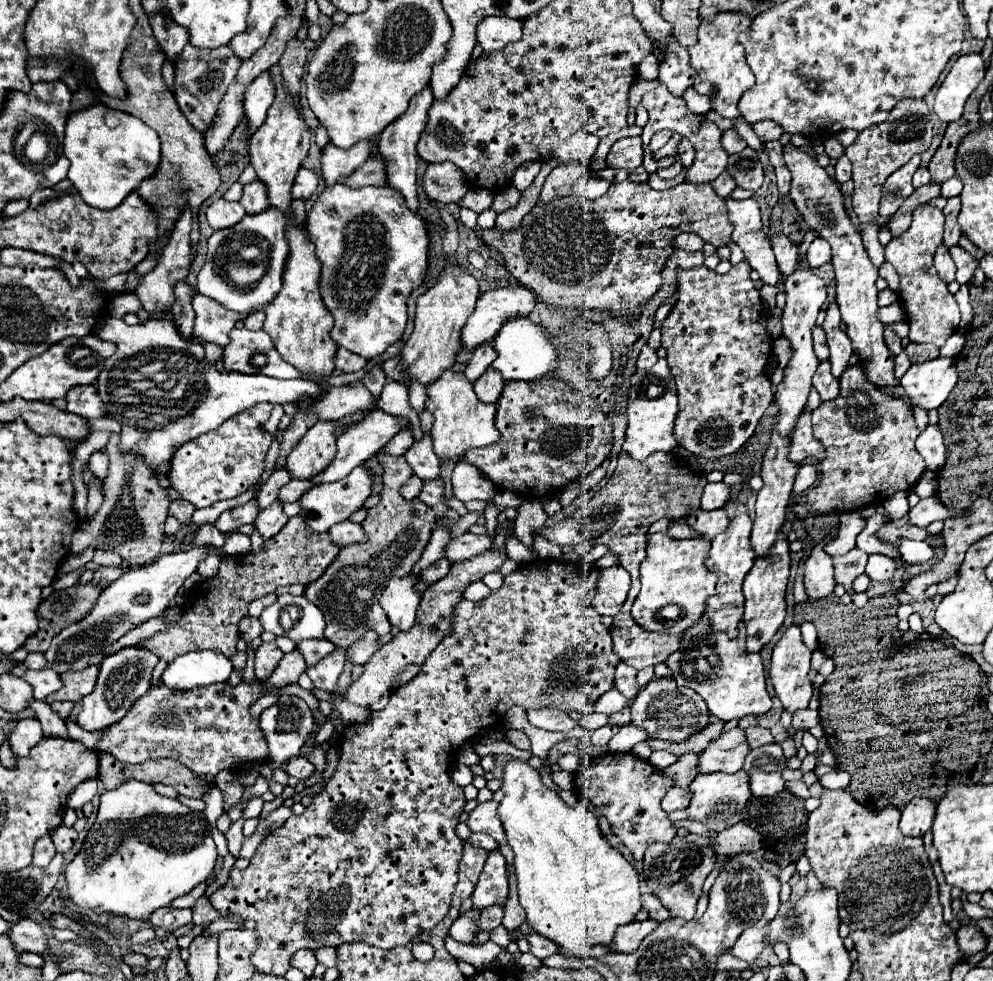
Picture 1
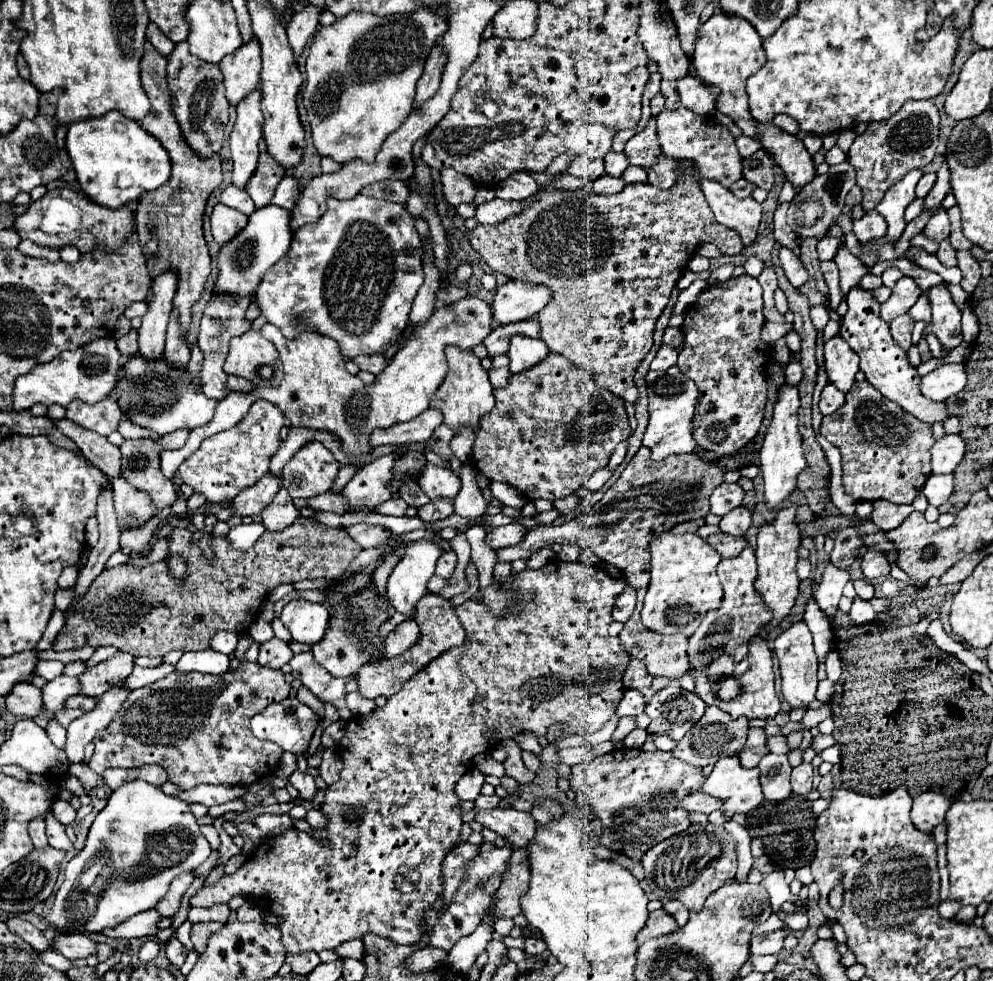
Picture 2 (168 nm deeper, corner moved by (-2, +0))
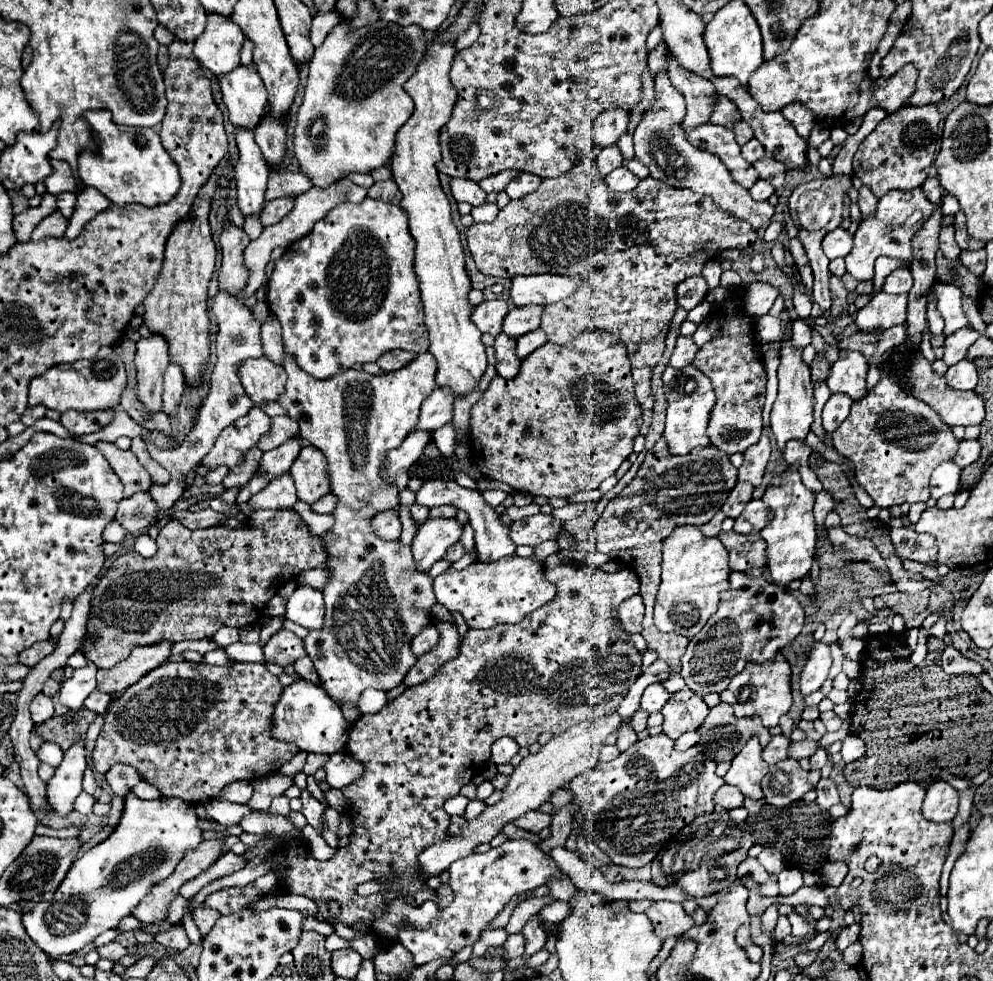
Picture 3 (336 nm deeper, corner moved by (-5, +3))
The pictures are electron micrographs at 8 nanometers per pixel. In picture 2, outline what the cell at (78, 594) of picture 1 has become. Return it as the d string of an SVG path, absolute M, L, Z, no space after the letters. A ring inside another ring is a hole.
M298 516L286 530L264 532L258 542L248 550L234 550L230 540L224 536L212 536L210 546L216 554L214 560L206 560L198 542L192 542L192 532L188 528L174 528L168 534L168 556L180 556L186 564L186 576L176 580L170 574L168 558L148 566L120 564L106 568L90 586L90 590L78 600L76 610L70 614L66 626L54 642L54 650L76 650L84 646L100 648L114 646L122 652L134 656L166 656L170 650L206 650L210 638L218 630L230 630L236 634L246 634L250 624L258 618L260 606L266 602L270 590L280 584L292 584L304 578L338 578L344 574L348 564L360 554L360 544L356 544L344 528L330 528L316 520Z

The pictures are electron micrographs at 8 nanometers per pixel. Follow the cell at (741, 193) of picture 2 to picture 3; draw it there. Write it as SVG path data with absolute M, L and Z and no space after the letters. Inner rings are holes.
M759 179L759 181L749 189L749 193L751 193L751 197L753 197L753 199L757 199L757 201L767 201L767 199L769 199L769 195L773 195L773 193L775 193L775 189L771 187L771 183L769 183L769 181Z

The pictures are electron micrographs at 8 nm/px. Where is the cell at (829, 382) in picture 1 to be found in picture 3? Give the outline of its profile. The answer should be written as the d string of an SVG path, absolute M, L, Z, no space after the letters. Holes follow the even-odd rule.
M831 395L829 401L823 407L823 427L827 433L833 433L843 419L849 415L853 399L849 399L847 395Z

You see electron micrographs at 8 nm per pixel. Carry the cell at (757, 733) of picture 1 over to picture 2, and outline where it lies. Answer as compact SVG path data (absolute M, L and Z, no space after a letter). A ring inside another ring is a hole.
M770 736L768 738L768 750L774 754L788 754L792 752L792 748L786 744L784 736Z

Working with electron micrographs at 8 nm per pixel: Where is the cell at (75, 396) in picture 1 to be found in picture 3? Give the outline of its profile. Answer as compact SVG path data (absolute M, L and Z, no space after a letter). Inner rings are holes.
M115 409L113 411L65 411L65 415L61 415L61 423L65 425L67 431L75 433L75 435L83 435L83 433L97 433L101 431L105 425L109 425L115 417Z

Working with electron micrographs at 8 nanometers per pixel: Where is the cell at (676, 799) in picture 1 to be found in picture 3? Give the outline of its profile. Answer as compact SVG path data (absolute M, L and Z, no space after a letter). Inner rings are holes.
M723 785L717 795L715 795L715 805L721 805L723 809L733 809L733 807L741 807L743 805L743 795L737 787L733 785Z

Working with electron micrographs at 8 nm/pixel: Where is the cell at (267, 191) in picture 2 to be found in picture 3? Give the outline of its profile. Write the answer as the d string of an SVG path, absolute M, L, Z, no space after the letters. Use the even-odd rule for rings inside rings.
M263 117L263 121L257 125L255 141L271 169L277 169L285 159L285 125L271 117Z

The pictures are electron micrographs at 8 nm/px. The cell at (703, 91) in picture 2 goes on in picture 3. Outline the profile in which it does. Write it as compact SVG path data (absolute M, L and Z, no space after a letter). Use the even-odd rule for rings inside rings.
M717 95L717 107L713 107L711 123L725 125L725 127L733 129L733 123L739 121L739 119L741 119L741 115L737 111L737 105L731 99L725 99L723 95Z

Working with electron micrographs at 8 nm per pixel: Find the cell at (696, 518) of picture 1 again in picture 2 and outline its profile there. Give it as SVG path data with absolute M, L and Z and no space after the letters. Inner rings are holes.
M738 506L720 520L720 530L730 536L744 536L750 524L752 524L752 510L746 506Z

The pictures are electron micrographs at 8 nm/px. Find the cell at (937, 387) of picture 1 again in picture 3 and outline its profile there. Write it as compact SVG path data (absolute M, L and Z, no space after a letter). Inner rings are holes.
M959 361L957 365L949 367L945 373L945 381L953 389L973 389L977 385L977 371L973 361Z

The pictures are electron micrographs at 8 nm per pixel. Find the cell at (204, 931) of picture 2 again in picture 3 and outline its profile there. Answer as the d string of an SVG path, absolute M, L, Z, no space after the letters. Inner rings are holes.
M199 905L199 907L193 911L193 921L195 921L195 925L199 927L201 935L207 935L207 933L211 931L211 927L217 923L219 917L221 917L221 915L217 915L215 909L209 909L209 907L203 907L203 905Z

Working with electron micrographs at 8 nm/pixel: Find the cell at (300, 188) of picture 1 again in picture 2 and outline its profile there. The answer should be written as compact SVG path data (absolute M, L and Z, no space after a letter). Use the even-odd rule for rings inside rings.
M286 176L282 178L282 182L278 184L276 188L276 194L272 198L272 204L284 208L284 210L292 210L296 200L300 196L300 190L298 190L298 182L292 178L292 176Z

